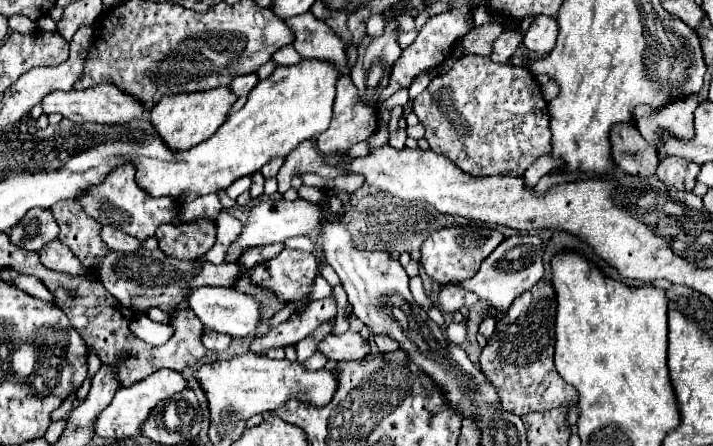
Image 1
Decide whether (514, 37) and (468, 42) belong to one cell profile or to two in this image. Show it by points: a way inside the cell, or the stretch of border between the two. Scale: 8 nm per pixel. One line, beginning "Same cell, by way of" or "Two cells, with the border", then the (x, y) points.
Two cells, with the border (489, 57), (492, 53), (493, 43), (496, 41), (496, 38), (498, 38), (498, 36), (500, 36), (500, 34), (502, 34), (502, 32), (507, 27)

